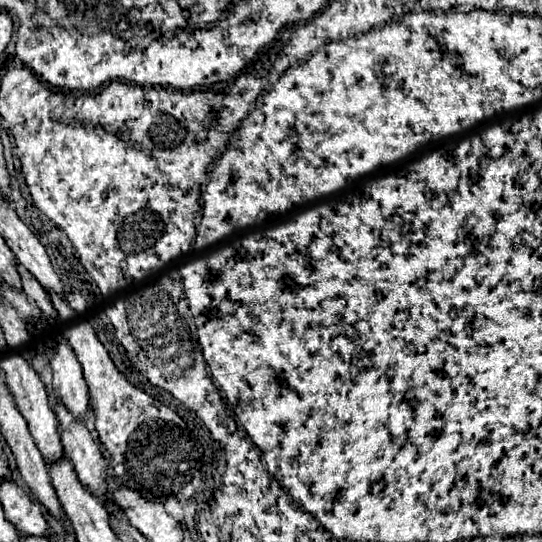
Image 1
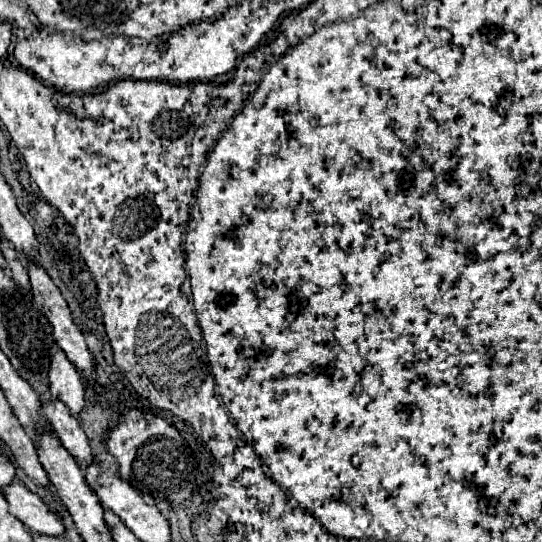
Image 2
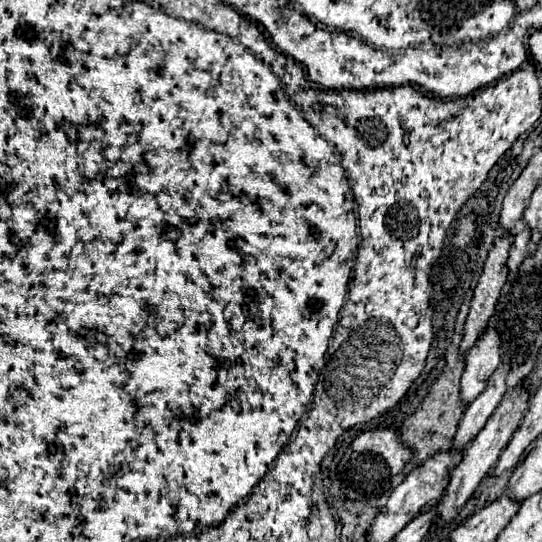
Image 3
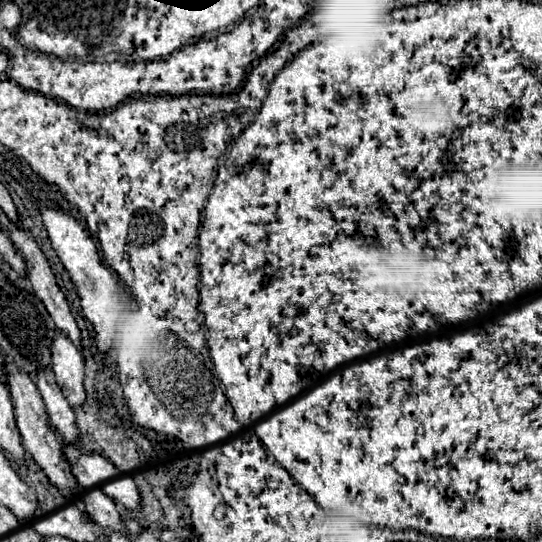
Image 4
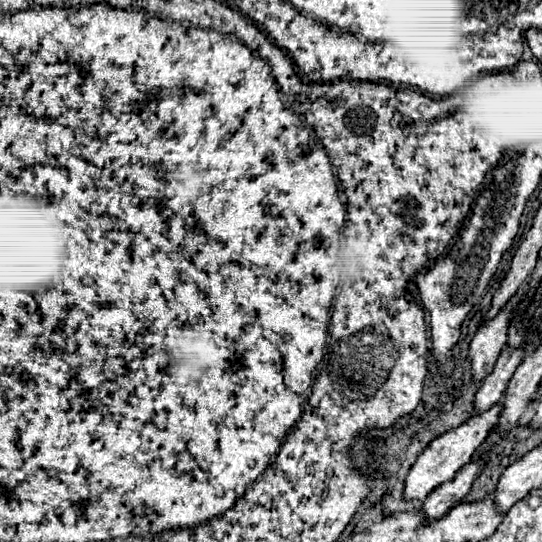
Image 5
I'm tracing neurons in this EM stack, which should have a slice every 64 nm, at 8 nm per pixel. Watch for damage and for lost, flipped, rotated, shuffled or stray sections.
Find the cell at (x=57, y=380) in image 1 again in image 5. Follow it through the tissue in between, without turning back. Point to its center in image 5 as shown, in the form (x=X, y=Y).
(x=491, y=338)

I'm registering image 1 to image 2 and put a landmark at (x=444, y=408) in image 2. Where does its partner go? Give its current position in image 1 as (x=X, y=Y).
(x=441, y=398)

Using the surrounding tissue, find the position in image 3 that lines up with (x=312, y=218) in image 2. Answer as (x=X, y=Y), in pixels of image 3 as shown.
(x=225, y=216)

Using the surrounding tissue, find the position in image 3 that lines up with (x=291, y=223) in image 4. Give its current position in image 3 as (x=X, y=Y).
(x=256, y=212)

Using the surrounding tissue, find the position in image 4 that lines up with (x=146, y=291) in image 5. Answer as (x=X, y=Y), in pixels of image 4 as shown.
(x=400, y=302)

